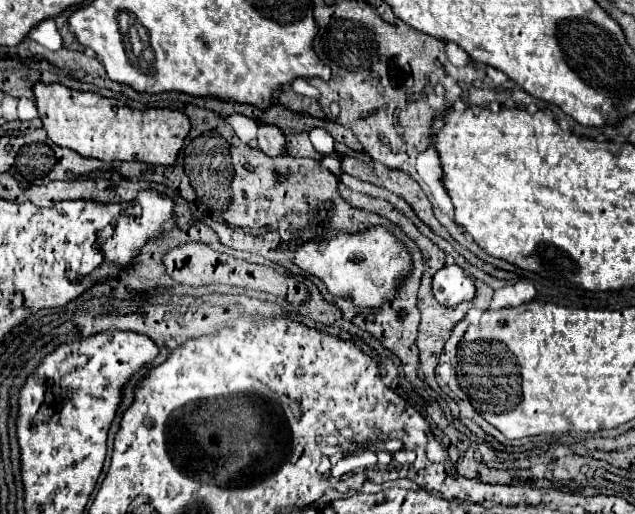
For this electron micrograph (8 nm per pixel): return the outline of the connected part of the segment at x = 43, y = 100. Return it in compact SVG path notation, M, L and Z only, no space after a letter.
M36 81L32 85L34 91L34 101L38 107L38 115L44 123L46 135L60 147L74 149L82 157L94 157L100 161L142 161L150 165L172 165L178 157L178 151L184 143L184 137L190 131L188 117L180 109L144 109L144 111L134 111L128 105L124 105L118 99L112 97L102 97L94 91L76 91L70 87L64 87L62 83L42 83Z

